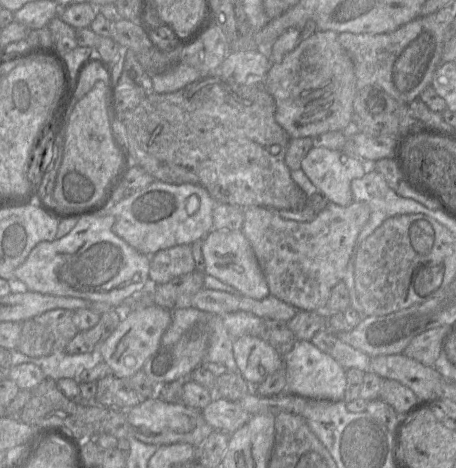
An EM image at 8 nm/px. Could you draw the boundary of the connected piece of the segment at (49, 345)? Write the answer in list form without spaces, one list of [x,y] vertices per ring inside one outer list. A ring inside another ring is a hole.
[[[48,310],[21,323],[17,350],[31,358],[40,358],[65,351],[67,344],[79,332],[73,311]]]

